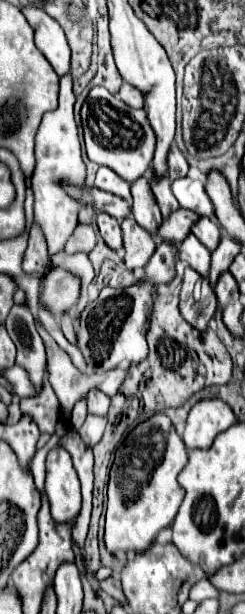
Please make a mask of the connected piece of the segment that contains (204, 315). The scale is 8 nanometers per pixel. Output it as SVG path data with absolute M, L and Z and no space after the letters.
M186 267L184 271L184 283L182 283L182 293L180 293L180 313L182 317L196 329L204 331L208 327L208 321L212 319L214 311L216 311L216 303L198 303L194 301L192 297L192 289L194 289L194 283L200 279L200 275Z

